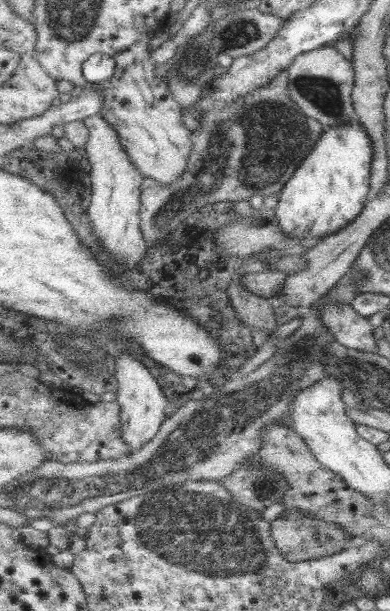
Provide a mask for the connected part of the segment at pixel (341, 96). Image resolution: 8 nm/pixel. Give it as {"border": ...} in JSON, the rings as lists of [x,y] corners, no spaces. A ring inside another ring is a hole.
{"border":[[[332,45],[300,54],[290,65],[288,74],[292,98],[312,120],[321,122],[328,128],[342,126],[358,119],[353,102],[355,88],[353,61],[346,60]]]}

